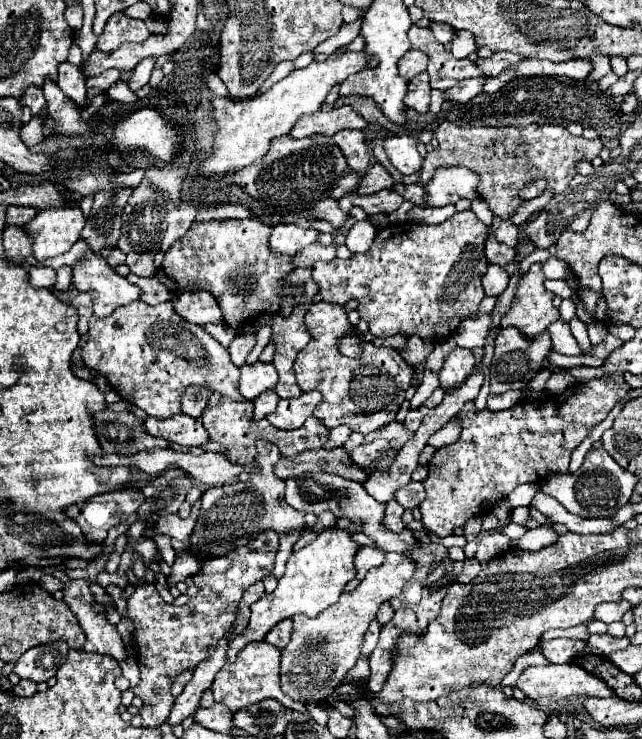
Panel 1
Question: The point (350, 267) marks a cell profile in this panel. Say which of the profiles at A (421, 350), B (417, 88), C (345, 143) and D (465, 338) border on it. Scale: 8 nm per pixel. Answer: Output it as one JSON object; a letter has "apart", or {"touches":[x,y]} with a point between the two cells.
{"A":{"touches":[423,338]},"B":"apart","C":"apart","D":{"touches":[458,325]}}

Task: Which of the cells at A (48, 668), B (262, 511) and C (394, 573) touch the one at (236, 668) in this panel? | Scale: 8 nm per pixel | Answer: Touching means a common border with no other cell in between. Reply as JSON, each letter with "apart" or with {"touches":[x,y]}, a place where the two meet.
{"A":"apart","B":"apart","C":{"touches":[280,685]}}

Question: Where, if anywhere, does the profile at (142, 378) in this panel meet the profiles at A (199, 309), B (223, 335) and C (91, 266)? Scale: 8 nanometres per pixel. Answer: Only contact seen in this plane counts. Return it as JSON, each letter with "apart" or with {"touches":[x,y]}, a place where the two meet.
{"A":{"touches":[182,316]},"B":{"touches":[214,337]},"C":{"touches":[116,309]}}

